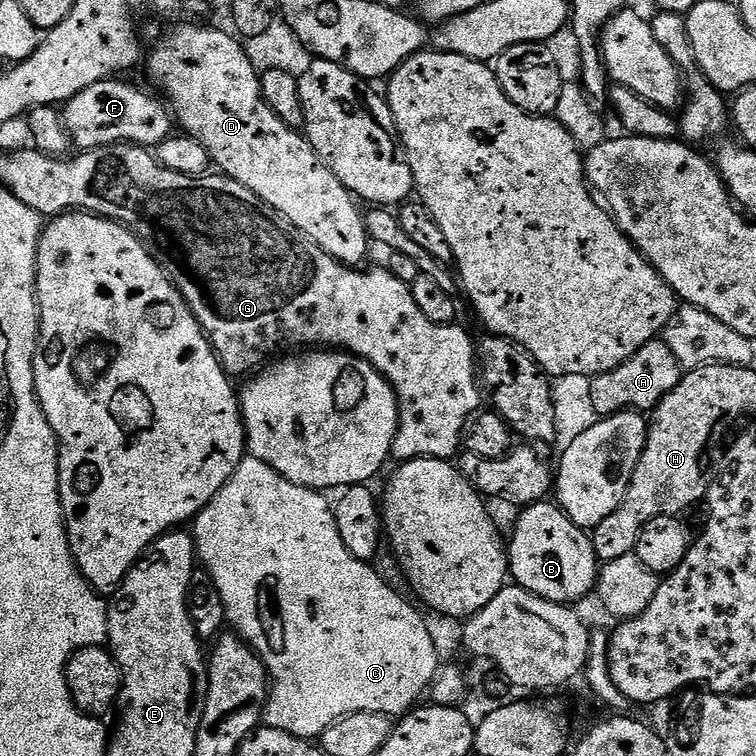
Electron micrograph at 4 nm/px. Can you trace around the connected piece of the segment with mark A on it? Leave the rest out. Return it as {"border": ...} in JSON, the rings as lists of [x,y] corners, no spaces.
{"border":[[[667,339],[652,340],[646,346],[642,346],[638,354],[622,362],[622,366],[606,374],[591,377],[594,410],[600,418],[613,416],[619,412],[651,413],[653,408],[660,405],[662,398],[666,398],[666,394],[670,394],[670,390],[678,386],[681,375],[681,362],[668,345]]]}

